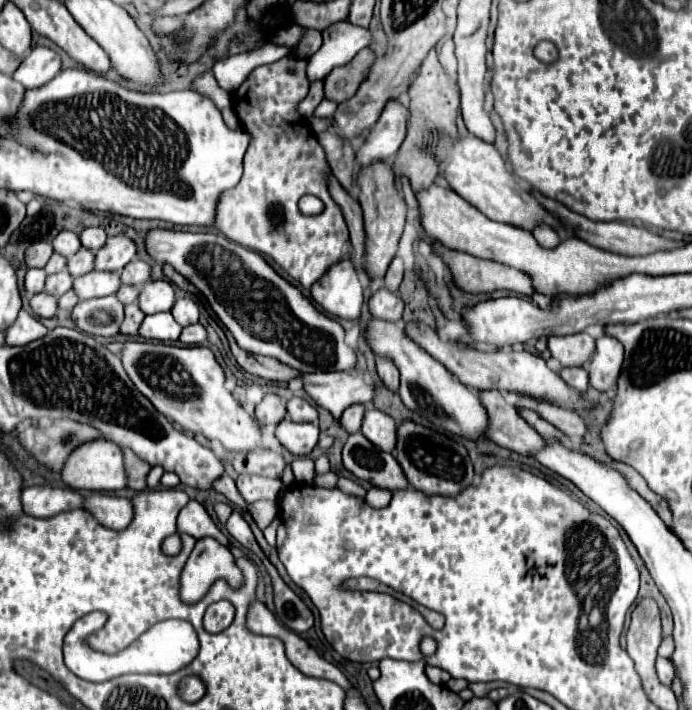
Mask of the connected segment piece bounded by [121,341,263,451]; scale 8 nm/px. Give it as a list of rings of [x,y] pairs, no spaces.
[[[123,343],[121,363],[127,371],[133,385],[149,399],[171,399],[181,409],[199,411],[205,415],[205,425],[197,433],[203,433],[207,439],[217,439],[229,451],[249,451],[263,447],[261,435],[253,419],[245,409],[233,399],[225,389],[225,375],[221,365],[215,361],[215,355],[207,347],[175,347],[161,343]]]

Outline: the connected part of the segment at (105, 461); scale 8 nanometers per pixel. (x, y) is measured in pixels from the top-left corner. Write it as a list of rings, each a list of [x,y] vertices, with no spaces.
[[[91,441],[89,445],[81,445],[69,455],[69,461],[63,467],[63,481],[73,489],[87,491],[117,491],[127,487],[127,471],[123,463],[121,447],[111,441]]]

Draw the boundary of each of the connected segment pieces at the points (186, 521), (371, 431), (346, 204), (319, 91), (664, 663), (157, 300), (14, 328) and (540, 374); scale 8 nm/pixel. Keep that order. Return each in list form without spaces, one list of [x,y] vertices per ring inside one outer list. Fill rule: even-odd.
[[[189,501],[177,519],[177,531],[179,533],[189,533],[195,539],[203,539],[203,537],[215,537],[217,541],[221,541],[223,545],[229,545],[227,537],[215,527],[213,519],[209,517],[209,513],[197,503],[197,501]]]
[[[367,407],[361,433],[369,441],[373,441],[373,445],[391,453],[395,449],[395,441],[397,441],[395,431],[397,431],[397,423],[387,413],[383,413],[375,407]]]
[[[327,175],[327,185],[329,185],[329,193],[333,197],[333,201],[341,207],[341,213],[349,225],[349,233],[351,233],[351,243],[353,243],[353,259],[355,259],[355,267],[361,273],[361,245],[365,243],[365,231],[363,231],[363,211],[357,199],[353,199],[343,185],[333,177]]]
[[[323,80],[314,81],[310,84],[309,93],[298,104],[297,111],[302,116],[311,116],[317,105],[324,99]]]
[[[659,657],[657,659],[657,677],[659,677],[659,683],[671,687],[673,685],[673,679],[675,679],[675,669],[673,669],[673,663],[669,659],[663,659]]]
[[[151,281],[141,289],[139,295],[139,307],[143,313],[159,313],[159,311],[171,311],[175,303],[175,289],[169,281]]]
[[[21,309],[17,321],[5,331],[5,339],[7,339],[7,345],[27,345],[33,339],[41,339],[45,333],[47,333],[47,327],[41,325],[37,317]]]
[[[409,321],[405,323],[405,333],[409,339],[413,339],[423,351],[427,351],[431,357],[435,357],[439,363],[443,363],[463,385],[471,389],[499,389],[507,393],[525,393],[531,397],[547,397],[553,403],[567,405],[571,409],[587,409],[591,407],[589,401],[581,399],[577,391],[569,389],[567,383],[551,371],[543,357],[533,355],[529,351],[517,351],[517,349],[495,349],[495,351],[479,351],[475,347],[467,347],[459,341],[443,341],[435,329],[431,329],[427,323],[421,321]]]

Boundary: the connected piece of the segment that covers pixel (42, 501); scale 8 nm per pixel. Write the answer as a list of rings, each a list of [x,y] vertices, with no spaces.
[[[35,485],[23,491],[23,511],[33,517],[53,517],[61,511],[81,507],[83,497],[69,487]]]

